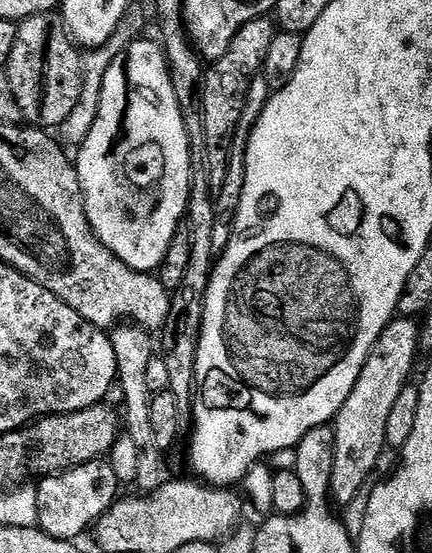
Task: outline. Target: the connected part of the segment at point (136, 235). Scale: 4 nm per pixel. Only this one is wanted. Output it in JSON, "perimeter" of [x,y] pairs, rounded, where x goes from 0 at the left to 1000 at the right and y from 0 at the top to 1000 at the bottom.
{"perimeter":[[[356,74],[350,83],[319,83],[313,76],[303,78],[310,90],[294,85],[282,98],[269,101],[264,108],[257,112],[257,119],[250,123],[245,132],[241,134],[238,152],[236,157],[245,161],[245,170],[229,166],[229,181],[227,181],[227,193],[236,197],[236,213],[229,210],[220,210],[220,217],[227,221],[227,228],[213,224],[211,231],[218,235],[218,242],[204,239],[201,246],[208,250],[208,257],[194,253],[190,262],[199,268],[199,278],[188,273],[178,273],[176,278],[176,306],[181,311],[181,325],[185,329],[185,340],[190,342],[190,369],[192,376],[197,378],[201,373],[208,373],[208,387],[199,394],[218,394],[218,405],[211,409],[213,414],[220,409],[227,409],[227,416],[218,421],[222,429],[227,429],[229,436],[238,438],[245,447],[250,447],[280,474],[292,477],[296,485],[306,485],[308,488],[324,488],[331,492],[356,492],[368,486],[375,476],[387,467],[387,459],[394,452],[394,445],[407,436],[407,425],[403,421],[412,416],[412,407],[419,405],[421,394],[426,401],[426,389],[433,385],[435,380],[435,331],[442,327],[444,322],[444,306],[440,307],[440,242],[431,237],[431,221],[426,215],[426,201],[417,195],[417,188],[410,186],[407,168],[400,165],[398,145],[394,143],[394,121],[387,118],[387,105],[377,96],[377,85],[368,81],[363,74]]]}

